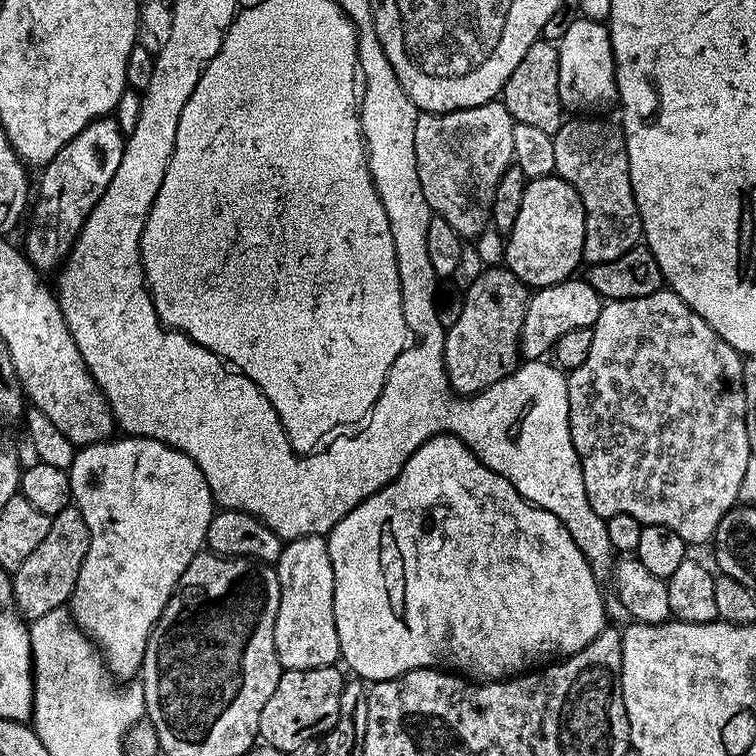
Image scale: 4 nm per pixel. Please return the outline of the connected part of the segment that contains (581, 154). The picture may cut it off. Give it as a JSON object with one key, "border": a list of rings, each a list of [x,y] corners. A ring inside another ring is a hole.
{"border":[[[565,119],[552,138],[555,175],[570,185],[584,207],[582,260],[588,266],[622,258],[626,250],[641,243],[644,230],[630,182],[630,162],[624,133],[615,123],[607,124],[604,120],[607,119]]]}

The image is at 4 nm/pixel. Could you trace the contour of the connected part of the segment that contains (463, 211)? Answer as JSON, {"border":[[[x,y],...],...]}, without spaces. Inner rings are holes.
{"border":[[[499,99],[457,112],[420,112],[417,115],[414,158],[418,162],[418,182],[422,182],[422,194],[426,194],[426,202],[432,213],[450,222],[461,238],[475,238],[489,227],[494,190],[498,190],[502,174],[513,167],[513,154],[514,121]]]}

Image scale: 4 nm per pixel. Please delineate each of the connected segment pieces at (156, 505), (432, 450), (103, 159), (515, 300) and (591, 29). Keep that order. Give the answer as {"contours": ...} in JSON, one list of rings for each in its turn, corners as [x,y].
{"contours":[[[[127,434],[121,435],[121,437],[121,440],[109,438],[99,440],[96,444],[83,445],[77,451],[80,453],[72,460],[72,468],[67,469],[75,507],[79,508],[82,518],[86,518],[86,526],[90,526],[90,550],[86,550],[86,562],[82,562],[82,570],[78,570],[78,582],[72,592],[70,611],[72,619],[75,620],[80,631],[86,633],[89,640],[93,641],[96,647],[100,649],[104,657],[104,663],[108,665],[108,670],[113,677],[128,676],[124,678],[132,678],[144,666],[144,651],[148,645],[150,634],[154,630],[166,602],[175,594],[176,587],[186,570],[186,566],[190,566],[190,562],[200,555],[205,547],[206,530],[210,526],[214,515],[214,501],[210,486],[206,482],[202,470],[198,470],[194,458],[190,458],[186,454],[182,454],[182,450],[178,450],[166,442],[158,442],[154,438]]],[[[435,436],[418,446],[398,475],[385,488],[354,506],[326,539],[334,566],[334,626],[338,626],[340,660],[348,663],[364,682],[389,680],[419,668],[451,670],[480,682],[507,680],[581,652],[606,627],[606,596],[600,593],[601,581],[592,573],[588,559],[578,550],[566,526],[554,514],[522,498],[509,480],[485,466],[456,436]]],[[[111,115],[102,116],[89,122],[72,141],[58,150],[51,162],[43,165],[40,189],[34,192],[32,225],[22,243],[24,255],[37,272],[55,273],[67,260],[90,210],[94,210],[98,198],[106,194],[106,186],[122,162],[125,143],[126,133],[120,129],[116,119]]],[[[488,266],[480,272],[472,280],[468,292],[463,293],[464,305],[462,306],[462,314],[458,317],[458,322],[454,322],[454,326],[450,326],[444,333],[444,369],[448,375],[448,381],[452,387],[452,391],[462,396],[474,396],[477,392],[486,390],[490,386],[494,386],[494,382],[498,382],[506,375],[506,370],[512,370],[521,363],[520,354],[520,331],[522,330],[522,322],[524,321],[524,308],[528,304],[530,295],[529,289],[523,284],[516,275],[506,266]]],[[[573,19],[570,30],[558,41],[558,94],[561,105],[572,114],[608,114],[617,107],[620,95],[616,85],[616,63],[612,33],[607,23]]]]}

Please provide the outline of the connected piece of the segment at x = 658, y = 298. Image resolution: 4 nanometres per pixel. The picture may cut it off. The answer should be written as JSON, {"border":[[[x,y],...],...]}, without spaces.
{"border":[[[661,290],[654,294],[646,294],[646,298],[626,298],[625,300],[609,300],[601,307],[598,314],[598,322],[591,329],[594,334],[594,342],[590,342],[590,355],[587,356],[586,362],[582,362],[582,366],[571,369],[567,373],[568,377],[568,401],[570,402],[570,426],[572,427],[572,441],[574,442],[574,450],[580,459],[582,466],[582,478],[586,482],[586,498],[590,502],[590,506],[594,506],[594,514],[602,517],[617,516],[618,514],[630,514],[641,524],[653,524],[654,526],[670,526],[670,530],[674,530],[674,534],[678,534],[678,538],[684,540],[685,545],[704,544],[713,539],[718,530],[718,522],[722,522],[722,518],[732,508],[737,507],[738,501],[741,499],[740,487],[742,486],[742,478],[746,474],[746,466],[754,458],[754,450],[750,446],[750,438],[748,437],[748,407],[746,406],[746,394],[744,393],[744,360],[739,352],[734,351],[728,343],[716,333],[710,325],[702,319],[690,306],[686,306],[686,302],[682,302],[682,298],[678,298],[676,293],[671,290]]]}

